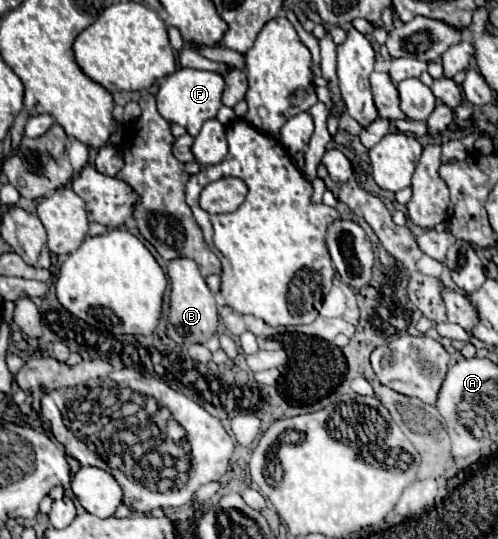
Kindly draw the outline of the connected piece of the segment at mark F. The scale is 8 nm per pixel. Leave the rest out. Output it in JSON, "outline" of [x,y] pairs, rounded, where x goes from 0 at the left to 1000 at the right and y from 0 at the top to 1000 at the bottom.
{"outline":[[[357,126],[341,141],[325,145],[317,156],[317,174],[313,174],[313,193],[317,208],[325,219],[337,226],[361,230],[373,237],[382,252],[394,252],[414,223],[426,223],[446,197],[442,178],[450,167],[450,145],[438,134],[410,134],[410,130],[390,130],[390,126]]]}

